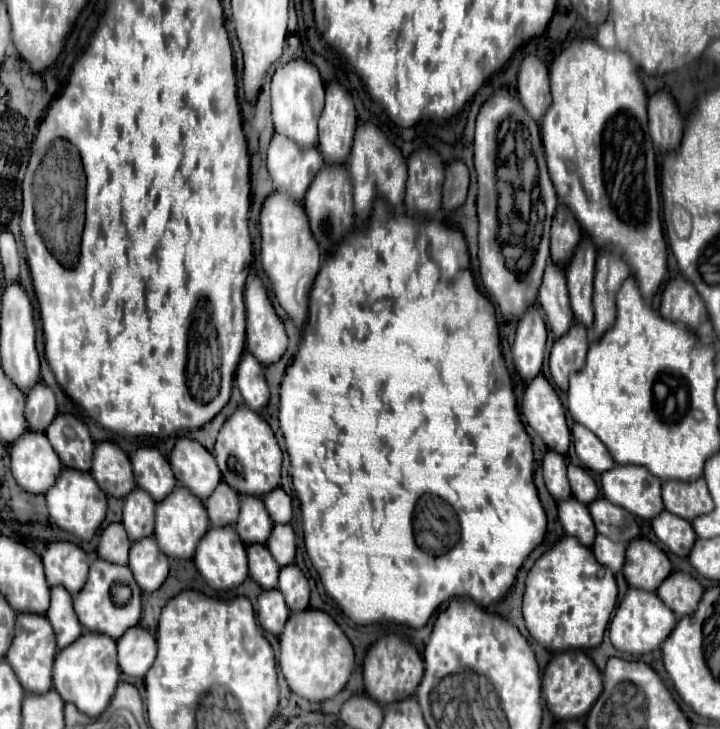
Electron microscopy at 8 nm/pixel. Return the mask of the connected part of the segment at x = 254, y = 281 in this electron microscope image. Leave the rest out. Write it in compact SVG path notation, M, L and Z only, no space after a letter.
M259 276L247 280L245 308L247 350L255 354L255 358L259 358L259 362L263 362L265 366L277 362L287 348L287 334Z

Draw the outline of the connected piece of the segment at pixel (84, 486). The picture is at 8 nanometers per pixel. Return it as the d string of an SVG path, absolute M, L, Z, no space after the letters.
M63 468L63 474L59 474L55 486L51 486L51 490L47 492L47 508L51 520L59 528L75 534L79 540L91 540L105 518L107 496L103 494L103 490L99 490L99 486L95 486L95 480L89 472L83 474L81 470Z

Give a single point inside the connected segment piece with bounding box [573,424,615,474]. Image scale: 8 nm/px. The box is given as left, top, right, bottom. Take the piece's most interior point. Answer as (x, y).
(589, 448)

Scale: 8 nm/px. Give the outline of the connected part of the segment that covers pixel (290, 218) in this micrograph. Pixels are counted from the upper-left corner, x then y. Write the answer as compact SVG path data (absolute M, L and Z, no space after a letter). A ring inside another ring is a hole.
M275 190L261 208L259 214L259 232L261 232L261 262L263 270L267 272L275 298L279 300L281 308L289 314L295 326L301 330L307 320L307 302L309 290L313 280L319 272L321 264L321 250L315 238L311 238L311 228L307 226L307 214L301 202L291 202L287 194L279 194Z

